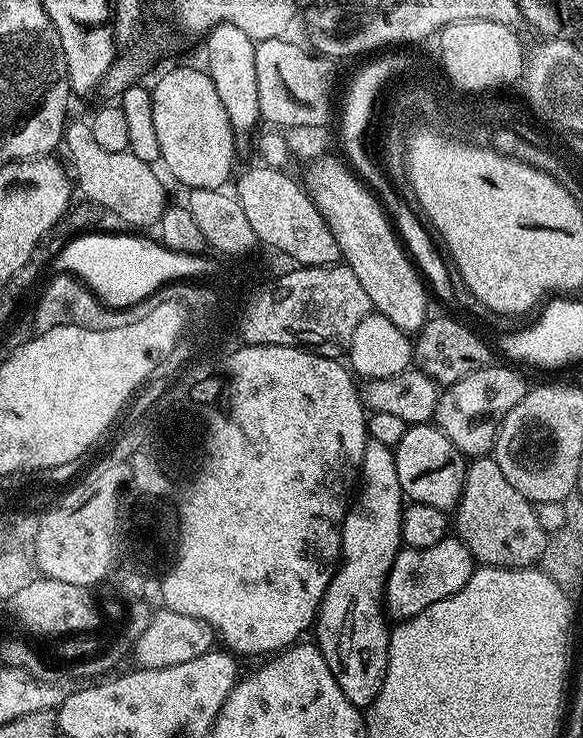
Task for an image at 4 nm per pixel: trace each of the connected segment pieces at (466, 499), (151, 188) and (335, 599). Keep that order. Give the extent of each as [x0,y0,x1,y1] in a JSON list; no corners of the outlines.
[[454,455,548,568],[64,119,164,229],[314,439,406,710]]

